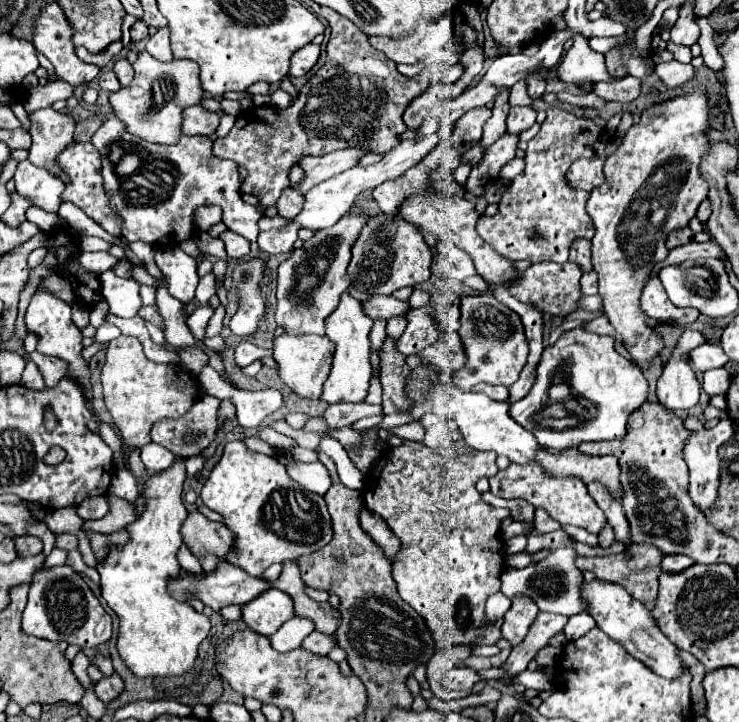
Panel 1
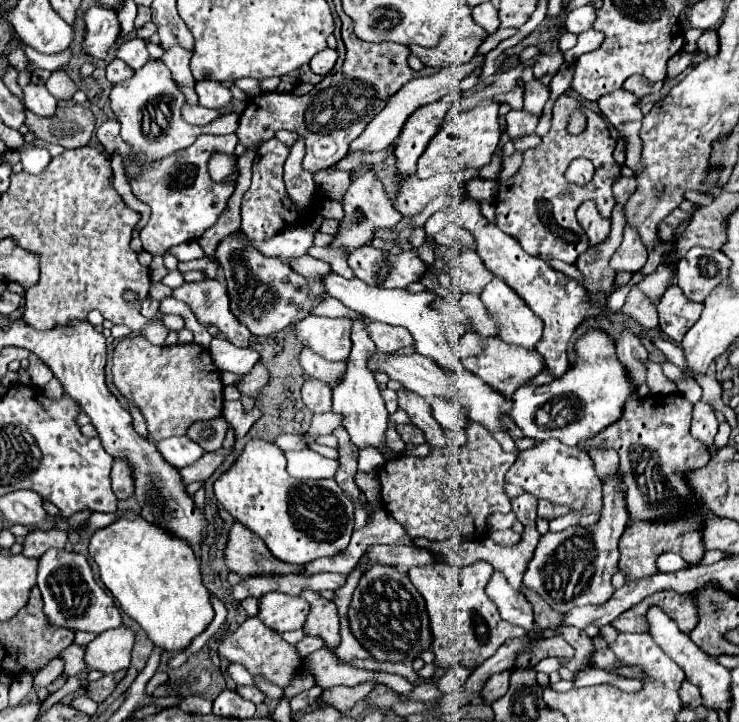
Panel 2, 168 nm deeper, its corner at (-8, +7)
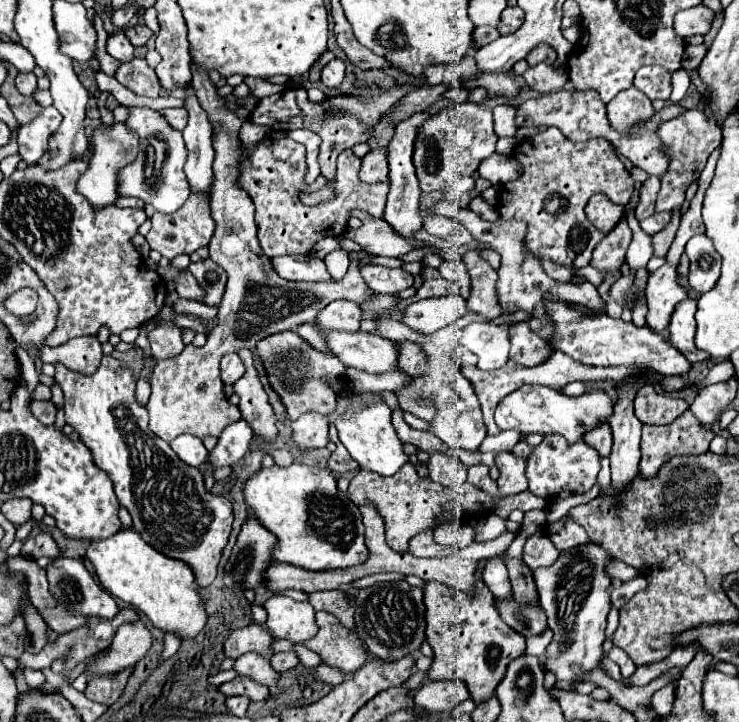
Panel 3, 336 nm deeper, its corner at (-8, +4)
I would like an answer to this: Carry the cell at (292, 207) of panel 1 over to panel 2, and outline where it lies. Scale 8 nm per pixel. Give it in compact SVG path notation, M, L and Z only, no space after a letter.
M298 138L296 144L292 146L286 166L284 166L284 182L286 182L288 194L292 194L294 202L298 202L300 206L310 206L310 198L314 194L316 184L314 184L312 174L302 168L304 152L306 152L304 138Z

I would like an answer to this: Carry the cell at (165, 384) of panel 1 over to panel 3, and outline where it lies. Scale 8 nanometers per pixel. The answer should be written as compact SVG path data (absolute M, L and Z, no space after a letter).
M194 67L192 85L213 127L212 147L215 155L212 165L214 179L210 185L210 207L212 217L216 221L216 231L208 249L210 259L228 273L228 283L222 303L218 307L218 323L208 335L206 345L186 345L180 355L156 361L148 377L152 389L150 401L146 403L150 415L150 429L154 435L168 443L182 433L190 433L200 439L208 435L218 437L228 423L240 419L240 411L238 407L228 403L228 397L224 395L224 383L220 379L218 363L224 353L238 351L240 347L254 349L256 343L264 337L282 331L292 331L302 323L312 323L312 319L316 319L316 315L328 303L336 299L360 303L360 299L364 299L364 291L368 291L368 285L360 279L358 273L360 259L352 259L350 269L342 281L328 283L292 283L282 279L274 271L270 257L264 255L256 237L254 205L248 193L240 187L239 131L242 121L228 107L228 101L216 93L216 87L210 83L208 75L200 75L200 71L196 71Z

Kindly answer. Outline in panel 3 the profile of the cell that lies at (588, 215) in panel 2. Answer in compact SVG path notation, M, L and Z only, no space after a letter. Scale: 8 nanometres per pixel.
M594 195L588 205L586 205L586 217L590 219L590 223L602 231L604 235L612 231L612 227L620 221L622 213L624 213L624 207L620 205L614 205L612 201L608 201L608 197L604 195Z

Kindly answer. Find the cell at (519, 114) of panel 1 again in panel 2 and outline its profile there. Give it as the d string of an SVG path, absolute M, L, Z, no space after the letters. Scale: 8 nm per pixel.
M538 78L524 84L524 110L540 112L548 100L548 94L548 86Z

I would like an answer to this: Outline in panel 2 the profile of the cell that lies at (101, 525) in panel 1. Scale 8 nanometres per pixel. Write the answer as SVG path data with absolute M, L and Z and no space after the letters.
M60 528L52 530L34 530L24 540L22 554L28 558L40 558L48 548L66 548L68 534Z

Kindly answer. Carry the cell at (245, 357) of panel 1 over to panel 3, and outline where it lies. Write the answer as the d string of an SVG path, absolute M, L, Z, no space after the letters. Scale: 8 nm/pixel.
M228 353L220 359L220 377L226 385L232 385L244 375L244 365L237 353Z

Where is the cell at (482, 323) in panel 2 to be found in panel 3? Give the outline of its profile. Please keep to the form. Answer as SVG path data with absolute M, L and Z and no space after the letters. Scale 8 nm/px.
M528 321L508 323L506 329L510 339L510 359L520 365L536 365L552 351L552 347L530 329Z

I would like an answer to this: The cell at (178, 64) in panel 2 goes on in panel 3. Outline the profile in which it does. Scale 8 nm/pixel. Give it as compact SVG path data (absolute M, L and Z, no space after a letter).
M192 85L184 87L184 93L186 93L184 109L190 113L190 121L182 131L188 149L188 161L184 171L192 191L208 191L208 183L212 181L212 159L214 159L212 125L196 99L194 87Z

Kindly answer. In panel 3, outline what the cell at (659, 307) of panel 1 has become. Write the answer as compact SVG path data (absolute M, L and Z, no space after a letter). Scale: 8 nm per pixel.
M688 297L684 301L680 301L670 317L668 323L668 333L670 333L670 343L686 355L688 361L696 363L696 361L708 361L708 355L704 355L702 351L696 349L694 345L694 333L696 333L696 321L694 321L694 313L696 313L696 299Z

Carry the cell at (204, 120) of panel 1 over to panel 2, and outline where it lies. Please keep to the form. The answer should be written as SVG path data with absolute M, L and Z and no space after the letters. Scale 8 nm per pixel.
M186 104L182 108L182 120L188 122L188 124L200 124L200 126L204 126L204 124L210 124L212 120L216 120L218 116L220 116L220 112L204 108L204 106L198 106L198 104L196 106Z

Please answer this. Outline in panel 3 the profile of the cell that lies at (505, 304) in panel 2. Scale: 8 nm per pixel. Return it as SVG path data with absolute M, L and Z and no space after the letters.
M440 201L436 207L434 207L436 213L440 215L448 215L448 217L454 217L456 221L460 221L470 233L472 237L478 241L478 243L484 243L488 245L490 249L498 251L502 255L502 265L498 269L498 281L496 281L496 293L498 293L498 301L500 301L500 307L504 309L504 313L516 313L516 311L524 311L532 317L534 309L540 307L542 303L542 295L546 291L550 291L556 281L550 279L542 265L540 265L540 259L536 259L526 247L524 247L524 223L508 223L508 221L496 221L496 223L488 223L484 219L480 219L476 213L472 213L470 209L462 209L454 203L448 203L448 201Z

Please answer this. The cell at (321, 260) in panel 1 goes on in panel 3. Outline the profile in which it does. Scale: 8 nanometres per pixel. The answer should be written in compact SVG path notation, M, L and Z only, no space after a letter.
M370 151L362 159L362 167L358 173L360 181L372 185L372 183L382 183L388 179L388 163L386 163L386 153L384 151Z

